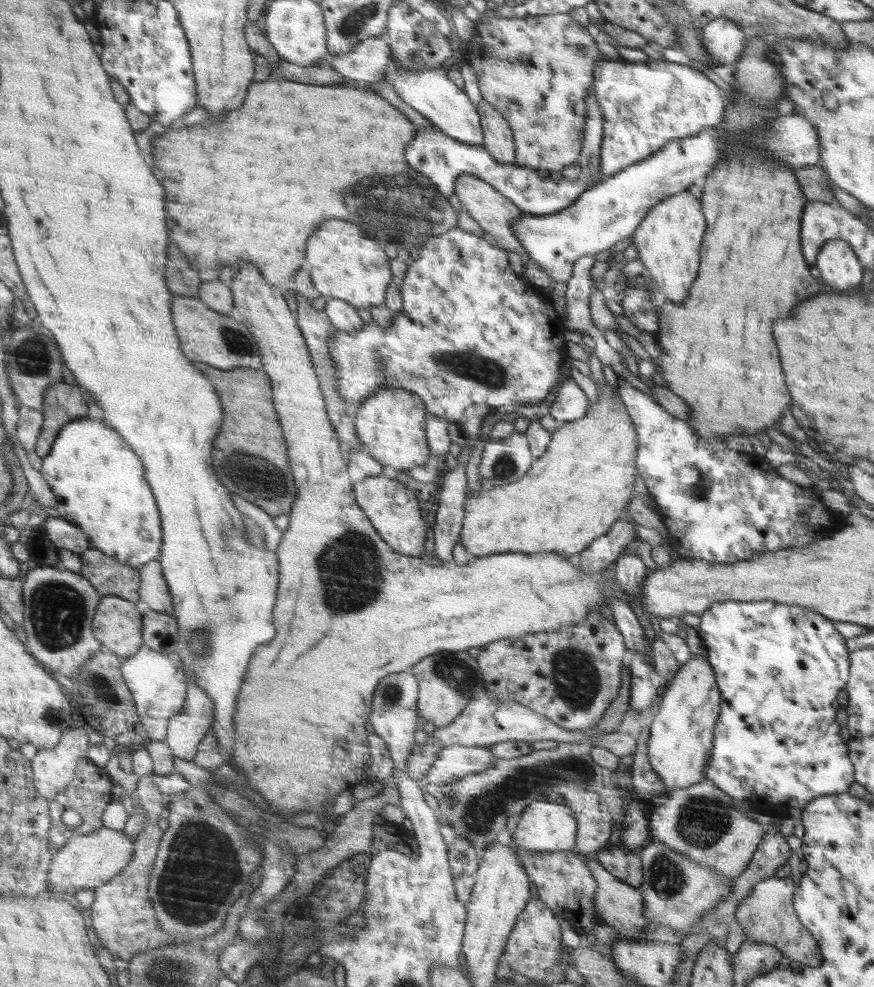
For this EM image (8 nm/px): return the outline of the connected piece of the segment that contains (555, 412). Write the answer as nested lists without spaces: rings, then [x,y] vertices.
[[[571,377],[563,381],[558,394],[549,403],[550,416],[560,424],[584,418],[590,405],[584,391]]]

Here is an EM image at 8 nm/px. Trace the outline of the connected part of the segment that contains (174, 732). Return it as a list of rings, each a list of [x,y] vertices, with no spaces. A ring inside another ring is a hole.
[[[189,682],[189,697],[182,713],[170,721],[168,743],[177,757],[195,761],[204,738],[216,722],[216,704],[206,690]]]

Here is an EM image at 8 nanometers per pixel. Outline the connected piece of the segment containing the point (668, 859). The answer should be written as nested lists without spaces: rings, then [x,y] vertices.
[[[655,840],[646,846],[640,860],[643,879],[638,889],[644,896],[642,914],[648,923],[656,922],[672,930],[692,930],[694,924],[706,916],[706,912],[710,912],[722,898],[732,894],[732,879],[716,875],[714,867],[704,867],[660,841]]]

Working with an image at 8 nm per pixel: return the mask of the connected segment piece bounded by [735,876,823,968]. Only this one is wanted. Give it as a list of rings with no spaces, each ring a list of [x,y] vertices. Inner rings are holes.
[[[788,877],[766,878],[755,884],[750,894],[740,901],[735,917],[748,941],[774,945],[782,951],[782,956],[800,962],[804,967],[820,968],[823,961],[821,947],[812,932],[802,925],[797,911],[794,910],[793,899],[796,890],[796,886],[792,884],[792,880],[788,880]]]

